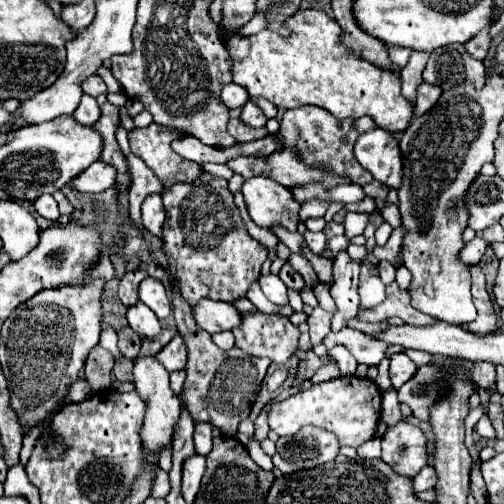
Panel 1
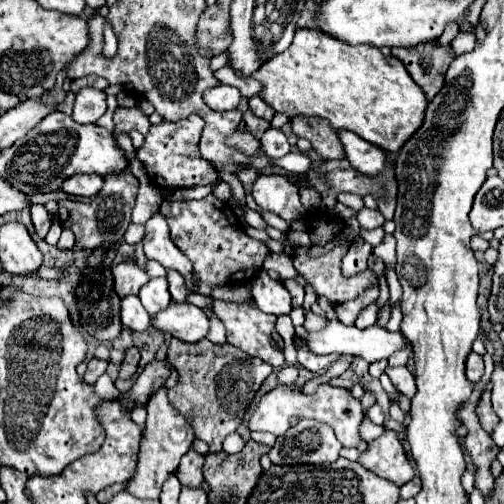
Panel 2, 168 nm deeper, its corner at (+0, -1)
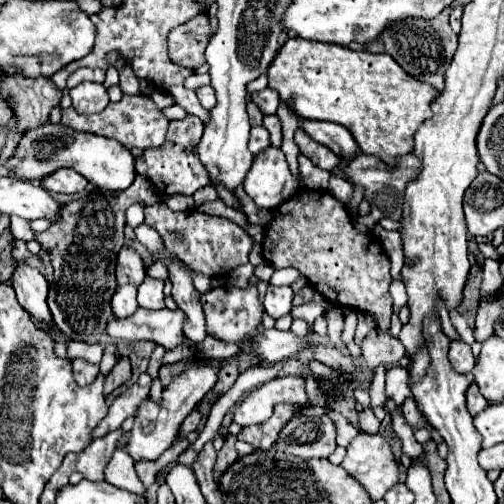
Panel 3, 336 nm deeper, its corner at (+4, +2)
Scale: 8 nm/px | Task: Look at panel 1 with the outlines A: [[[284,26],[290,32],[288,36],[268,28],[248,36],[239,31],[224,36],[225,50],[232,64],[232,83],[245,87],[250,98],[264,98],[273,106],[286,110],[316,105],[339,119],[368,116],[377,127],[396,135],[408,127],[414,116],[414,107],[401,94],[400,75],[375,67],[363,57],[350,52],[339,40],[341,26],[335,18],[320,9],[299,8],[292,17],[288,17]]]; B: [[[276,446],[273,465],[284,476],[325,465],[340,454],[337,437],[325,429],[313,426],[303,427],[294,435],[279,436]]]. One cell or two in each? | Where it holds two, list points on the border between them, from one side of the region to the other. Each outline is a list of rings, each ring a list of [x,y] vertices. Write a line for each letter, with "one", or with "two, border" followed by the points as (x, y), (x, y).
A: one
B: one

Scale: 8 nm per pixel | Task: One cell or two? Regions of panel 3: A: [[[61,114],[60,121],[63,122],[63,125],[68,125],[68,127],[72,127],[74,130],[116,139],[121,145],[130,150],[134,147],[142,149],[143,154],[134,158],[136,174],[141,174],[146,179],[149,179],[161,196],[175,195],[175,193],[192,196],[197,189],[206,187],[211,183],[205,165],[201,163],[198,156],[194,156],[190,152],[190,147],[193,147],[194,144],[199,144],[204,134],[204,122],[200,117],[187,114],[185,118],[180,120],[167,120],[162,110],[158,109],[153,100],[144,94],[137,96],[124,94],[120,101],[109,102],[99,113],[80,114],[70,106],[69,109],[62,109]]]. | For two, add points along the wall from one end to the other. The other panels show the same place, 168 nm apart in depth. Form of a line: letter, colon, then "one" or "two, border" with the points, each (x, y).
A: two, border (170, 120), (164, 140), (158, 146), (143, 150)

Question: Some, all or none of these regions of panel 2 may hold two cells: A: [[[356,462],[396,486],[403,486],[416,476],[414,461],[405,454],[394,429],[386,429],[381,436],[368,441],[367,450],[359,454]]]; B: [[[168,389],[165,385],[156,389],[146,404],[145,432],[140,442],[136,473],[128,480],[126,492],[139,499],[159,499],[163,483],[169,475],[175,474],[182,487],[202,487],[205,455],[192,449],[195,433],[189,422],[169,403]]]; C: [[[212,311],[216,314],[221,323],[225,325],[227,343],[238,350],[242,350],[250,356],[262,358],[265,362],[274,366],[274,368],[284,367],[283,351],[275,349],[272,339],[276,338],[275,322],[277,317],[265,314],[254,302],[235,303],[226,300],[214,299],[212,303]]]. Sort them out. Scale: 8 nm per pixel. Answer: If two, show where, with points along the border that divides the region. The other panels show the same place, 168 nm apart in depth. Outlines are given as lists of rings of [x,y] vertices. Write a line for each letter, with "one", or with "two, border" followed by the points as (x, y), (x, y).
A: one
B: two, border (191, 449), (180, 458), (174, 472)
C: one

